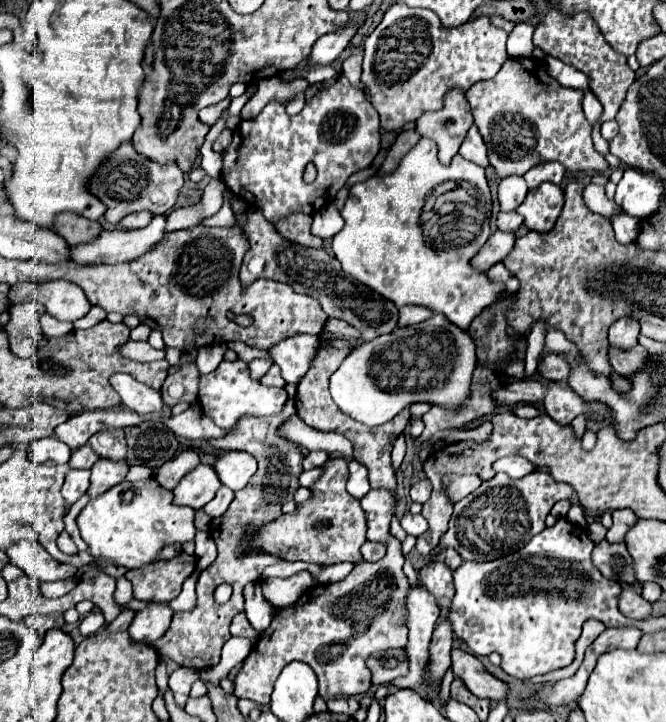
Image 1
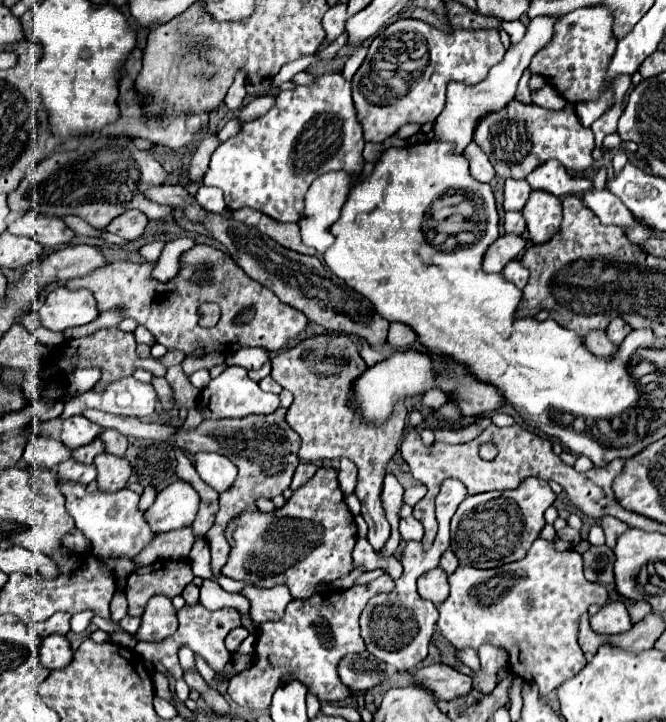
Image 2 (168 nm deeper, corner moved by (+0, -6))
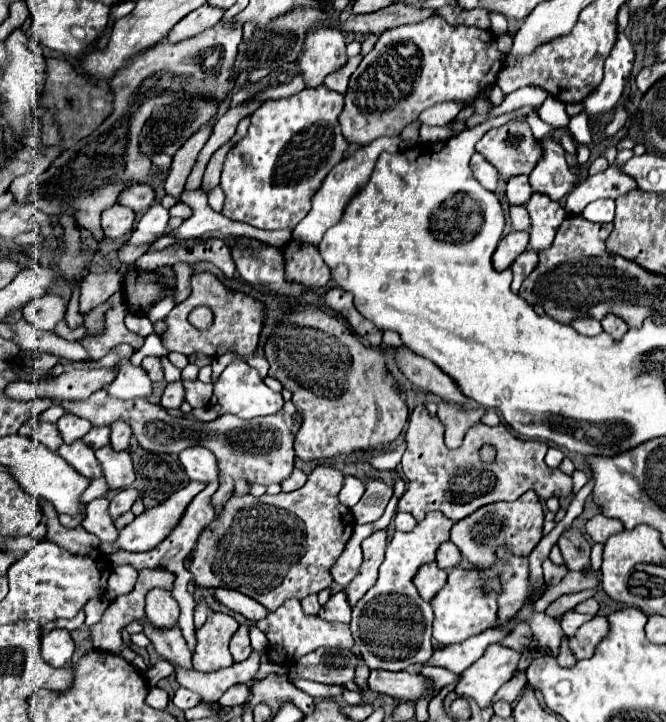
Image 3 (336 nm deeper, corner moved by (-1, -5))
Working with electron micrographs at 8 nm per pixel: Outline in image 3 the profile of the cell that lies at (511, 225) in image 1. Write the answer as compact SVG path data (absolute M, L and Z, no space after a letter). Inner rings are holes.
M523 205L511 207L511 223L513 223L513 231L527 231L529 229L529 213Z

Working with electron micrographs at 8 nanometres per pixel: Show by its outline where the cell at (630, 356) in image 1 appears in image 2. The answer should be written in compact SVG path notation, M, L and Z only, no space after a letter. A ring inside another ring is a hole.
M592 332L592 334L588 334L586 338L584 338L584 344L586 344L586 348L592 352L592 354L596 354L596 356L600 356L600 358L610 358L610 354L614 354L618 348L608 340L608 336L604 334L604 332Z

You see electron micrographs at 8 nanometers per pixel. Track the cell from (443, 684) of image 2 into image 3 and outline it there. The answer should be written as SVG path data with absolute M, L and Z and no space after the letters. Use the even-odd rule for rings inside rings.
M371 669L367 679L369 689L389 695L403 701L417 701L421 695L427 693L427 681L423 675L407 673L407 671L383 671L383 669Z

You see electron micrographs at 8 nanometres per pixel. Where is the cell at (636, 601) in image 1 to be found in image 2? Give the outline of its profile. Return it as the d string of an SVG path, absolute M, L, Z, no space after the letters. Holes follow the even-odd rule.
M610 602L590 618L590 626L600 634L620 634L632 628L632 620L624 602Z

